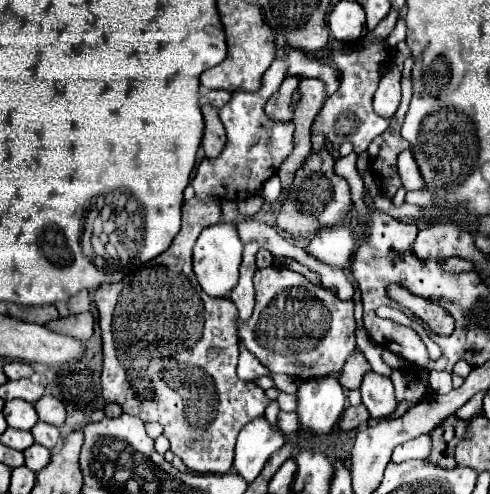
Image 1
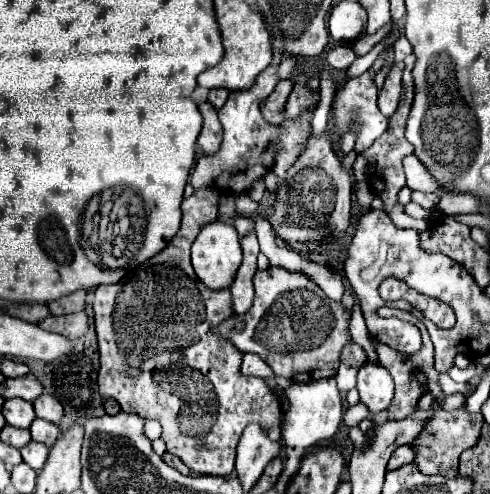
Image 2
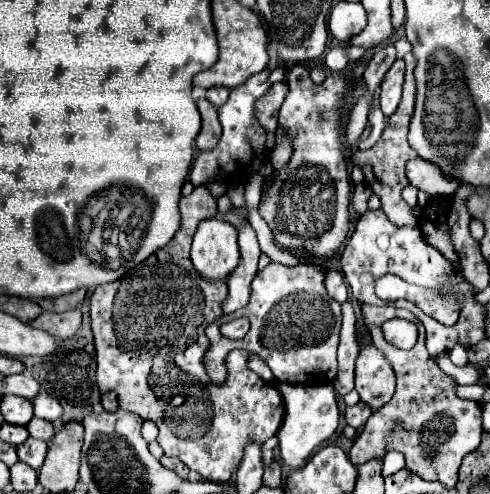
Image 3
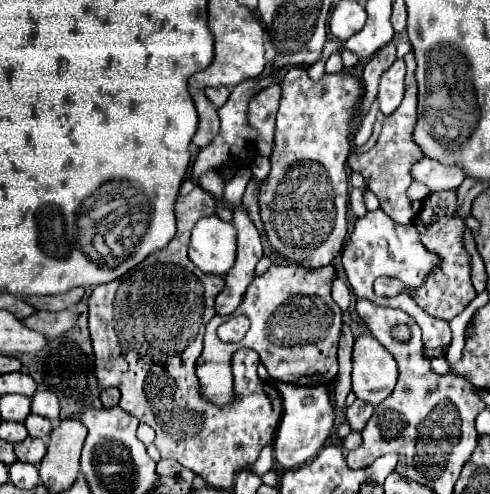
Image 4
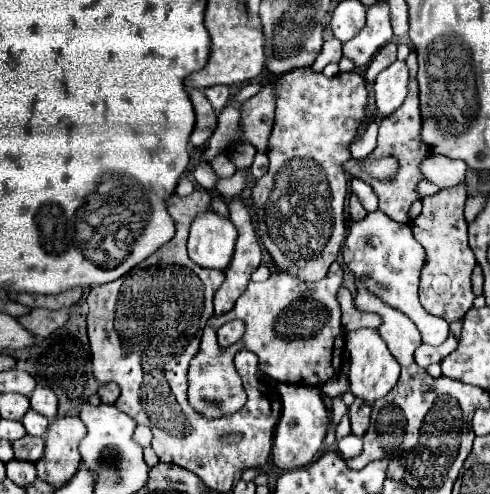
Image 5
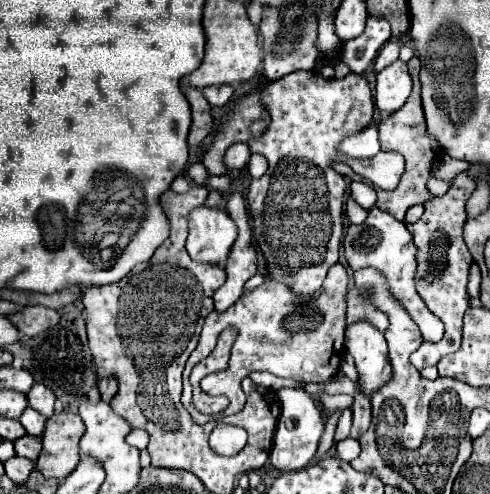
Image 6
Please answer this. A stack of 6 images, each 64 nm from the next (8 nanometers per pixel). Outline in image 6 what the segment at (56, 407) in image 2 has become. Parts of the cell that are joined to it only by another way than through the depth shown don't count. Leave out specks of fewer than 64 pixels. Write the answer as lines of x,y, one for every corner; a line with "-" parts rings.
34,384
30,388
30,392
26,394
26,398
28,398
28,404
34,410
38,410
42,416
46,416
46,418
52,416
52,412
54,412
54,400
56,398
54,398
54,392
50,388
46,388
44,384

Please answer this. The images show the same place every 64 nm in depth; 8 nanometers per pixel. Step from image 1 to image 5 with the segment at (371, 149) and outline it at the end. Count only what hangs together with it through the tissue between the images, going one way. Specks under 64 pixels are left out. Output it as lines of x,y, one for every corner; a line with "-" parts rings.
410,52
410,56
406,58
406,66
410,70
410,92
404,100
404,104
390,114
388,118
384,118
380,122
380,134
378,134
378,156
396,156
400,160
400,170
396,174
396,178
392,182
378,182
374,178
370,178
366,172
360,170
360,166
356,164
356,160
348,160
344,162
344,172
348,172
354,178
364,180
366,184
370,184
374,188
374,192
378,194
380,200
380,210
384,214
388,214
392,220
396,222
408,222
408,208
414,200
420,200
418,196
418,182
422,180
422,172
420,172
420,164
430,156
430,148
424,144
424,140
420,140
420,128
422,128
422,116
420,116
420,102
418,102
418,80
416,80
416,72
418,72
418,62
416,62
416,52

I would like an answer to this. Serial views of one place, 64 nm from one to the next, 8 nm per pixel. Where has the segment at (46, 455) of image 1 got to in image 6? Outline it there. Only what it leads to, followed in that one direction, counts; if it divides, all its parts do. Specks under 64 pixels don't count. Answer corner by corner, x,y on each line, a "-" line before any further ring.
26,434
26,436
22,436
20,440
16,440
14,446
16,446
16,454
18,454
18,456
36,460
38,454
40,454
40,450
42,450
42,440
40,440
38,436

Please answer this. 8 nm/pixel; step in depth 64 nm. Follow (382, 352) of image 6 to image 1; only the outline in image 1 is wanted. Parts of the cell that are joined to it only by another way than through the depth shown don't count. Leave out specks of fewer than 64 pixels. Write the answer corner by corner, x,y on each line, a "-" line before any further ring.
368,372
362,378
362,402
368,408
372,418
384,418
396,410
396,400
394,400
394,388
392,380
388,376

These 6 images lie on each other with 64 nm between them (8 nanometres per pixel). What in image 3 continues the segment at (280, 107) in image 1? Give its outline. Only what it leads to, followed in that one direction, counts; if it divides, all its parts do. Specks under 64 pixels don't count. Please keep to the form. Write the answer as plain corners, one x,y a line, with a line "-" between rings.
278,82
264,96
260,96
260,100
256,100
256,104
254,104
256,120
268,132
268,136
266,136
268,150
272,150
276,144
276,126
278,126
276,118
278,118
278,110
280,110
280,104
282,104
286,92
288,92
288,86
284,82

